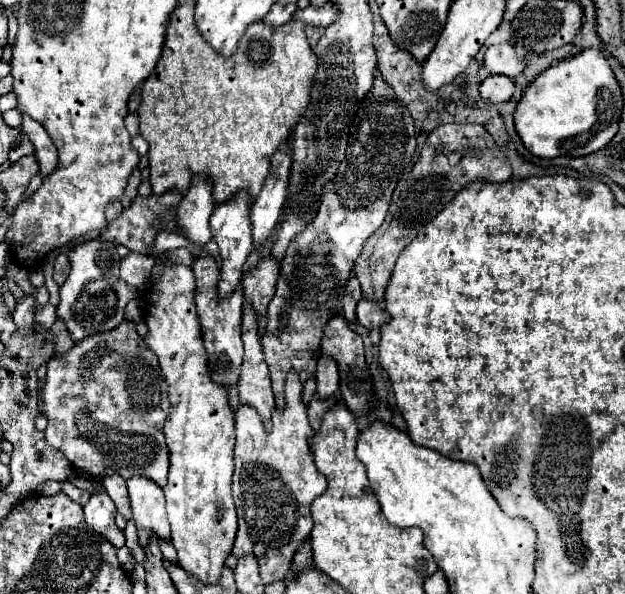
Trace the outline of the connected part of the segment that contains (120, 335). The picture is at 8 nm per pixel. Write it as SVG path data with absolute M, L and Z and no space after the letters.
M125 320L115 330L83 338L71 350L51 358L47 364L47 382L39 400L39 410L49 416L49 426L45 430L47 442L57 450L63 450L75 468L87 470L95 478L103 478L107 470L115 470L123 478L129 478L131 474L151 478L163 488L169 470L169 450L163 438L169 398L165 382L157 376L161 376L157 356L143 344L133 322Z

